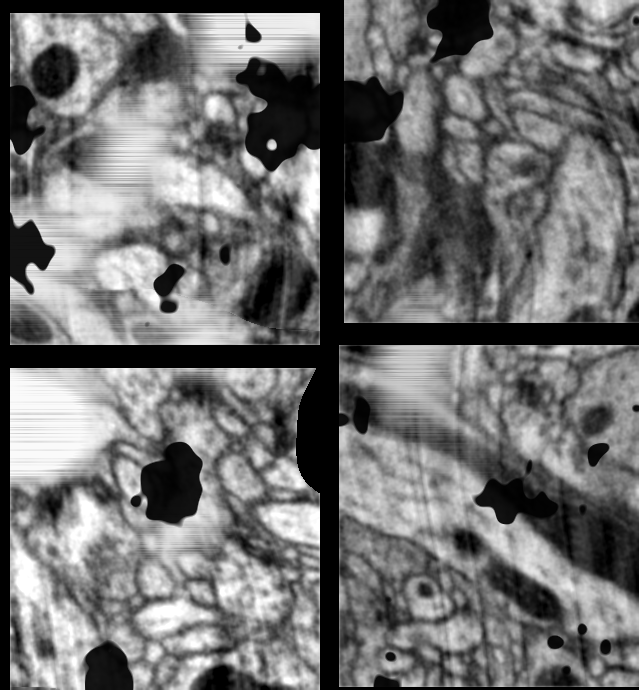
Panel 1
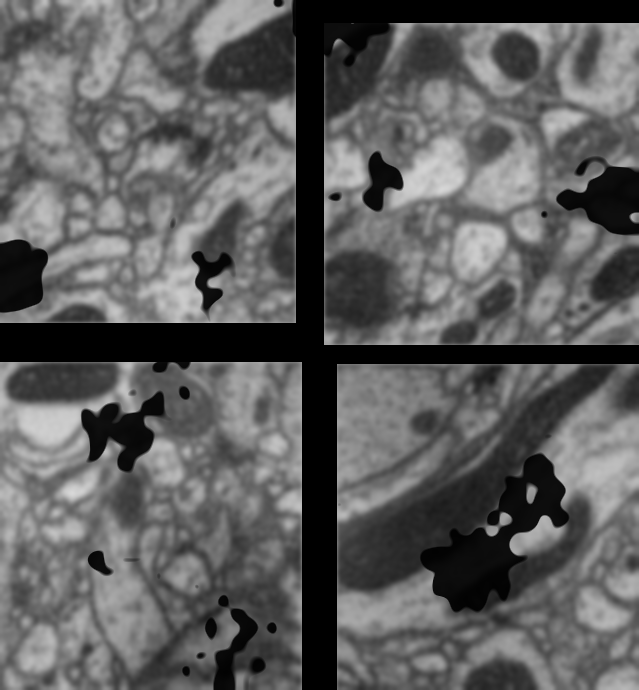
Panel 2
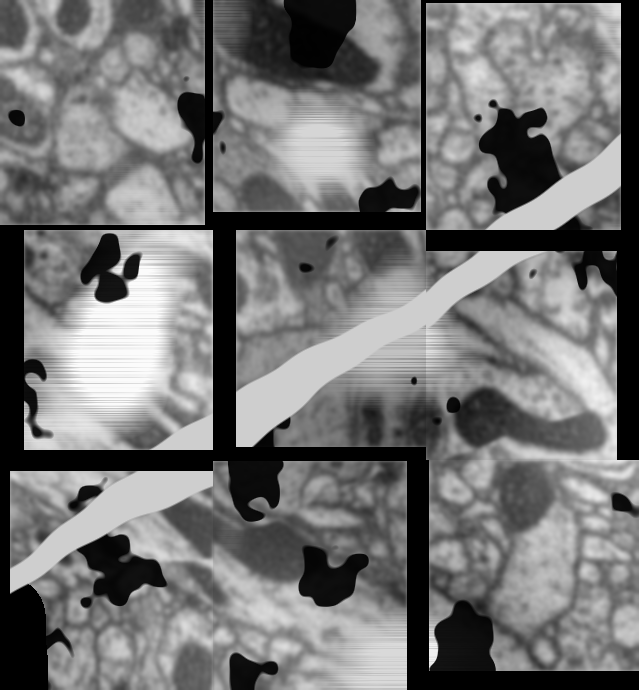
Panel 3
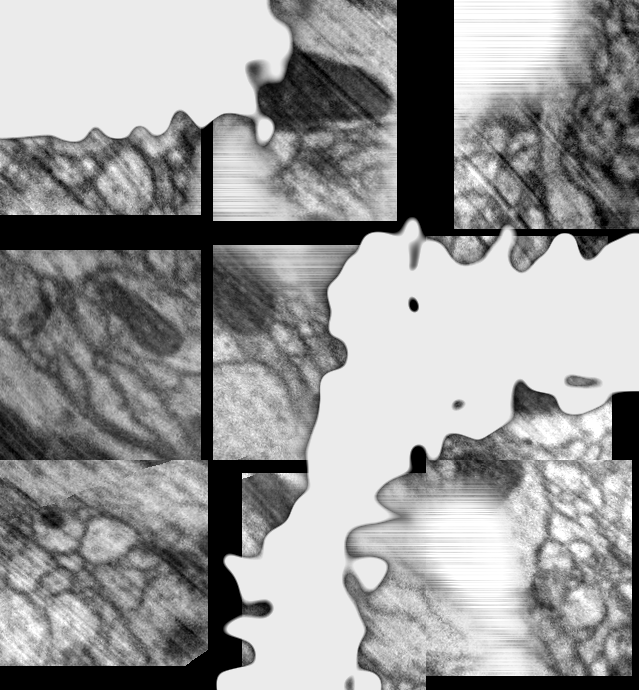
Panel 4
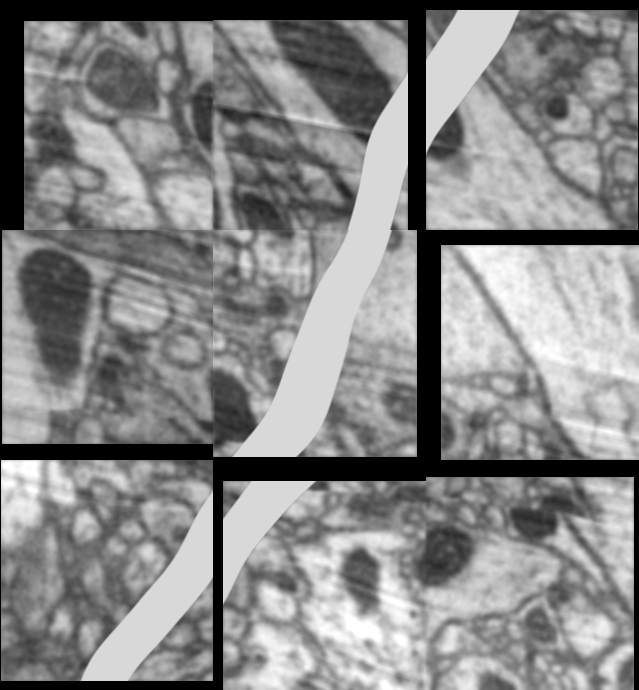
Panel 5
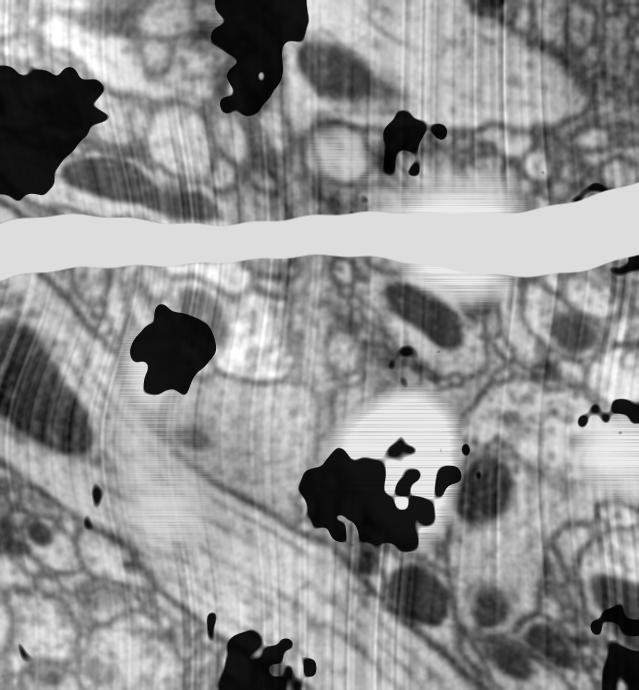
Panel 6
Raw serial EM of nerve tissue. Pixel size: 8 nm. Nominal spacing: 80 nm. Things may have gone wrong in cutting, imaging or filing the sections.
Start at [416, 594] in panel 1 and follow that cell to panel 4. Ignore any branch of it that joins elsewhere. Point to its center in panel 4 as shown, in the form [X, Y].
[59, 532]

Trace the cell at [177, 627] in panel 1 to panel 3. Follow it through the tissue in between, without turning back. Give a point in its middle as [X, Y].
[571, 367]

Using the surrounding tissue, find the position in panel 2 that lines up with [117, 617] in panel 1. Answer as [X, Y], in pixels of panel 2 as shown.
[150, 241]

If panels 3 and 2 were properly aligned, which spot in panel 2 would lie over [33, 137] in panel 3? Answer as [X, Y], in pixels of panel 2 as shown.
[563, 171]

